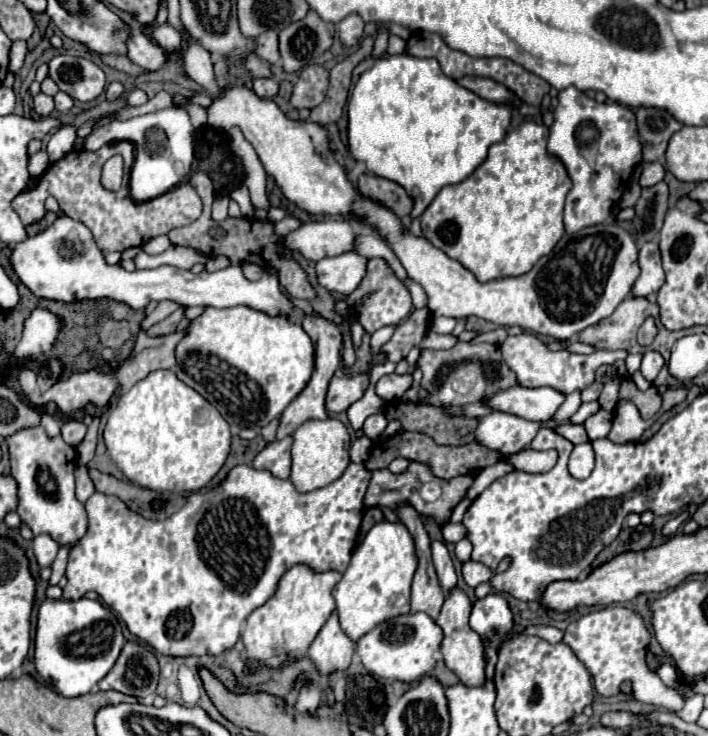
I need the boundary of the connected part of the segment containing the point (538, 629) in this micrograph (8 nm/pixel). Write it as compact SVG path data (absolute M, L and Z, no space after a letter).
M544 625L526 627L523 634L531 636L536 635L549 641L550 643L560 642L564 636L564 632L562 630Z

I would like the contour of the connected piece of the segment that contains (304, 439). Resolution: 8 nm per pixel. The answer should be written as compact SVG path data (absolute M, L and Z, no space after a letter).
M309 419L293 433L293 467L291 467L291 481L303 493L321 489L335 479L339 479L349 465L349 445L351 435L347 427L339 419Z

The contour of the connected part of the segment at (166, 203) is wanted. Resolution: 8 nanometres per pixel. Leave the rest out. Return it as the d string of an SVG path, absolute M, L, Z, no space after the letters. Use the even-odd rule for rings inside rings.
M117 141L117 143L105 145L99 151L91 153L91 171L85 163L85 157L87 157L87 151L67 153L61 161L49 165L49 169L45 171L45 175L41 177L41 181L35 189L19 193L15 197L13 207L17 209L23 225L35 223L45 215L43 205L45 205L45 199L51 195L57 199L61 211L67 217L83 221L93 231L93 237L95 237L97 245L101 245L103 251L125 251L127 247L145 245L149 239L169 233L175 227L185 227L201 215L201 199L197 197L195 189L189 183L181 183L181 185L169 189L167 193L163 193L155 199L143 201L143 203L137 203L131 199L127 171L131 171L135 155L133 155L133 145L129 141ZM113 155L123 155L123 159L125 159L123 189L119 189L115 193L107 191L99 181L105 161Z

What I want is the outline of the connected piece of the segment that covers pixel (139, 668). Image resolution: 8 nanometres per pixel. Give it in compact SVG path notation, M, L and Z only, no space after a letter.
M127 641L113 669L99 681L99 689L117 689L133 697L155 693L159 683L159 661L139 641Z

